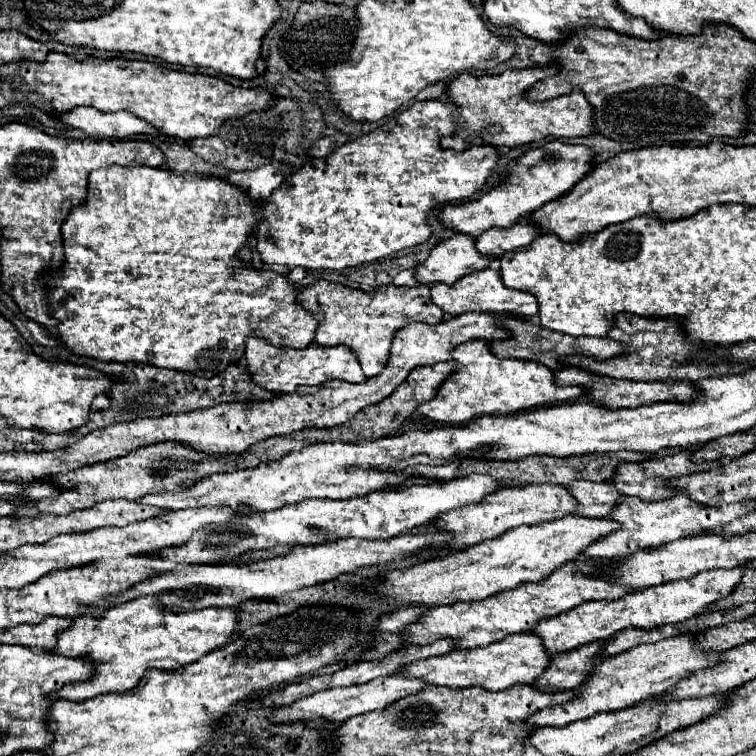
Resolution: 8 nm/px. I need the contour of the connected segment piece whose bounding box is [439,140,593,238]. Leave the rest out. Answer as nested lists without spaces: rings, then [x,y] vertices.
[[[547,142],[541,148],[533,148],[527,154],[523,154],[517,162],[511,162],[507,168],[507,178],[483,192],[475,202],[463,202],[463,204],[447,204],[439,218],[445,226],[455,228],[459,232],[465,232],[473,238],[481,236],[485,230],[491,228],[507,228],[519,222],[521,218],[529,216],[543,204],[567,194],[589,170],[593,164],[593,154],[585,146],[573,146],[565,142]]]

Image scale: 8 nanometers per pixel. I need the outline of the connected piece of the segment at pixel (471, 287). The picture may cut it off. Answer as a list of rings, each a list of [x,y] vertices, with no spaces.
[[[495,268],[471,272],[471,274],[463,276],[461,280],[457,280],[453,286],[435,284],[435,286],[431,286],[431,298],[445,314],[451,314],[451,316],[459,316],[459,314],[467,314],[467,312],[507,312],[507,314],[515,314],[515,316],[533,318],[539,312],[535,296],[521,292],[521,290],[507,288],[501,280],[499,270],[495,270]]]

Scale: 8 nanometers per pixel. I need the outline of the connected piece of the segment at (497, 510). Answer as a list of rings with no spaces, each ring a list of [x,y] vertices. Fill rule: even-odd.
[[[545,482],[545,484],[527,484],[527,486],[507,486],[507,488],[497,490],[495,494],[489,494],[487,498],[483,498],[483,502],[475,506],[465,506],[465,508],[449,510],[447,514],[441,514],[435,520],[435,524],[453,534],[451,544],[447,544],[449,548],[463,550],[483,540],[501,536],[503,532],[521,524],[531,526],[531,524],[541,524],[541,522],[549,522],[555,518],[563,518],[575,512],[575,508],[577,508],[575,496],[571,496],[569,488],[561,484]]]

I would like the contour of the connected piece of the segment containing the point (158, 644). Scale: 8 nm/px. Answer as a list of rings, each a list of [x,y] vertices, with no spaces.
[[[135,598],[125,604],[109,608],[103,616],[83,616],[73,620],[73,626],[57,636],[57,654],[85,656],[91,654],[95,660],[95,676],[87,682],[75,682],[63,686],[55,696],[67,700],[87,700],[107,692],[131,690],[141,676],[151,670],[179,670],[215,648],[223,648],[227,640],[237,632],[239,612],[233,608],[203,608],[203,610],[181,610],[167,614],[155,606],[155,598]]]

